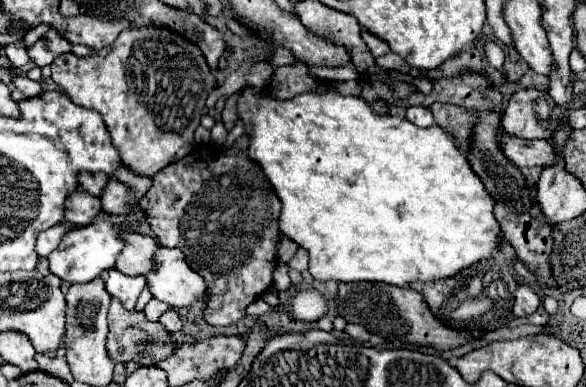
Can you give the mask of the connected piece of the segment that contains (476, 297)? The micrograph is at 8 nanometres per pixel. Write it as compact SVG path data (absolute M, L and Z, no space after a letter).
M498 251L492 259L468 267L464 273L458 273L452 279L436 283L416 281L410 287L424 295L428 307L434 309L434 317L438 317L446 327L458 333L486 335L494 329L504 327L506 321L512 317L514 291L518 283L516 283L516 273L510 271L510 267L506 265L506 257L502 255L502 251Z

